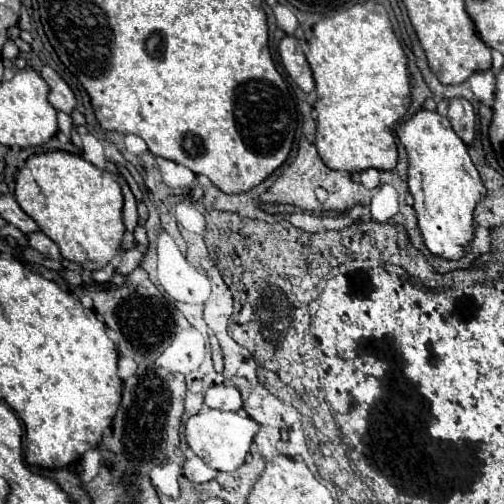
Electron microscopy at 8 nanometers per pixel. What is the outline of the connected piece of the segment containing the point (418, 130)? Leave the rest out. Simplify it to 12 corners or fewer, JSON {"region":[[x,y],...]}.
{"region":[[447,118],[397,136],[425,248],[459,260],[485,186]]}

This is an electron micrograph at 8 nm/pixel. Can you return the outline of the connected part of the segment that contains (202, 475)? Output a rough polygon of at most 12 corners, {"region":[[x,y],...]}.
{"region":[[189,456],[183,474],[197,484],[217,476],[201,458]]}

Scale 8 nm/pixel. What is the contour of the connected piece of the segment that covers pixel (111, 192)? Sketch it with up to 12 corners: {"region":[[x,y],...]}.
{"region":[[35,154],[15,198],[65,260],[101,270],[125,234],[117,180]]}

